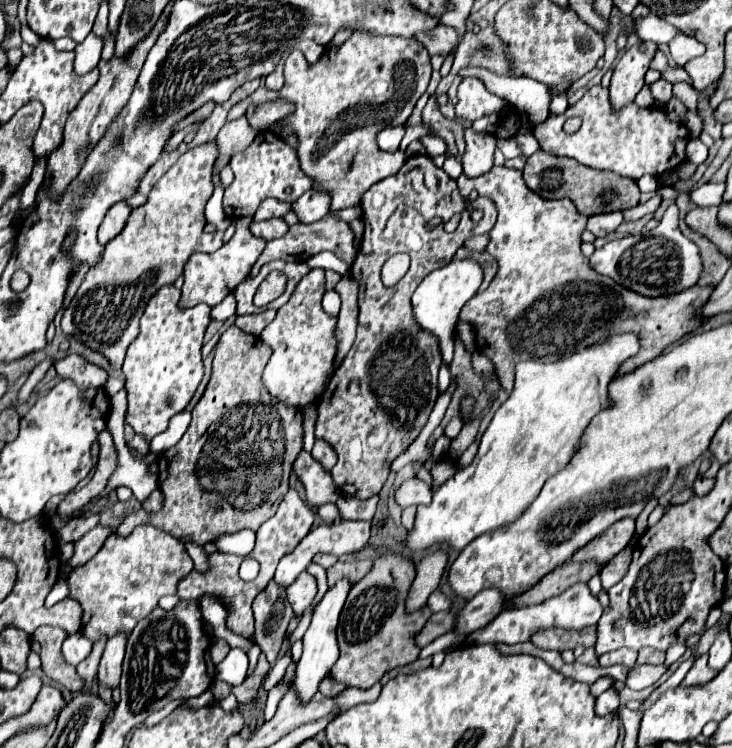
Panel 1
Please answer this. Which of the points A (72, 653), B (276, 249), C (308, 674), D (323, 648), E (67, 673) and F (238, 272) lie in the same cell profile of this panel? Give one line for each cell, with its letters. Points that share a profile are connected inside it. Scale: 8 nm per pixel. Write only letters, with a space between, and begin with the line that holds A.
A
B
C D
E
F

